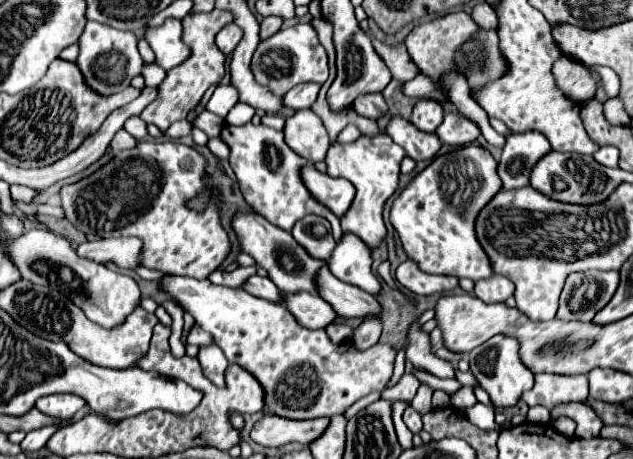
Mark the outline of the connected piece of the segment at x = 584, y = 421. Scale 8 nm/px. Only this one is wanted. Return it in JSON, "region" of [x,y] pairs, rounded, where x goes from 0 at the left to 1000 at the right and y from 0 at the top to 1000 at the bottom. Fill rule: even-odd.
{"region":[[[893,876],[893,880],[880,880],[870,893],[870,919],[877,919],[880,911],[896,906],[902,915],[912,919],[912,941],[908,950],[915,954],[937,954],[946,950],[946,937],[953,924],[946,924],[943,906],[934,902],[934,889],[915,880],[915,876]]]}

